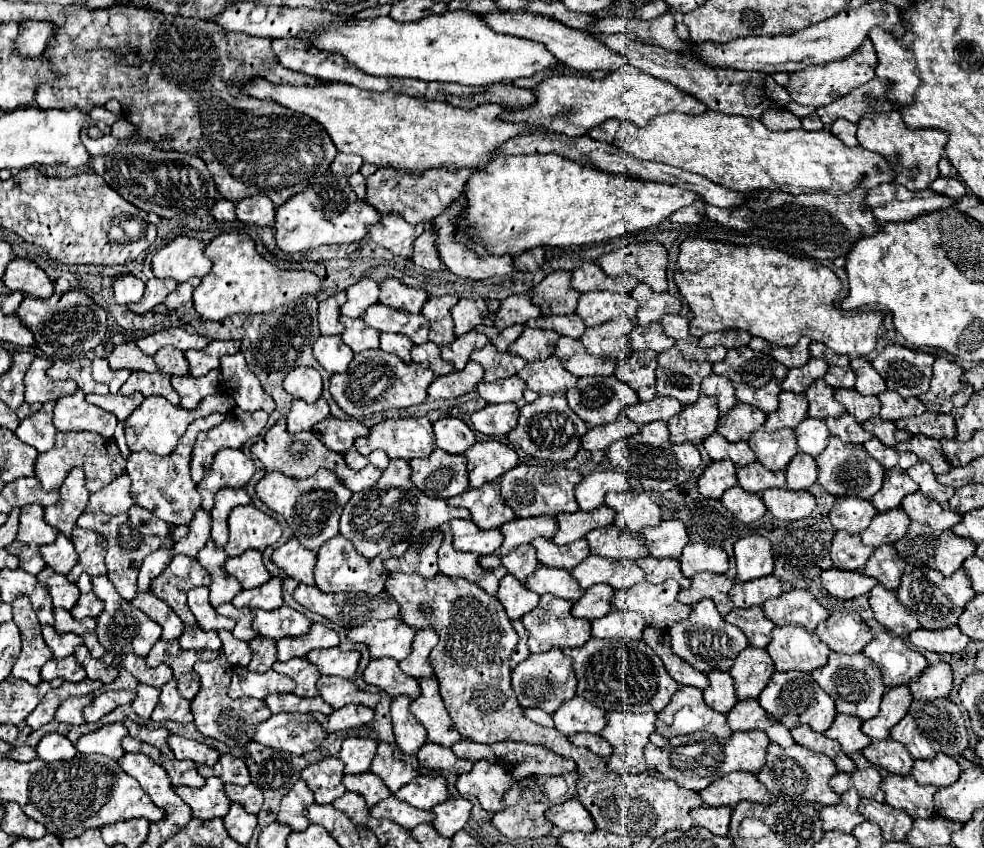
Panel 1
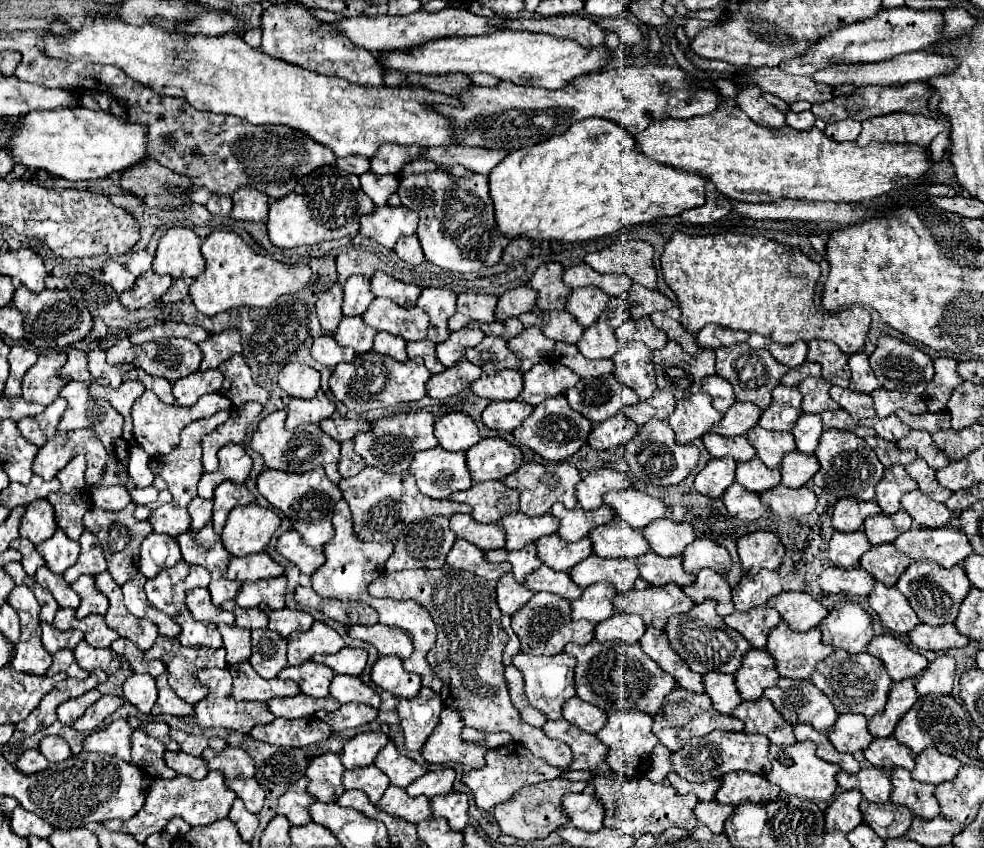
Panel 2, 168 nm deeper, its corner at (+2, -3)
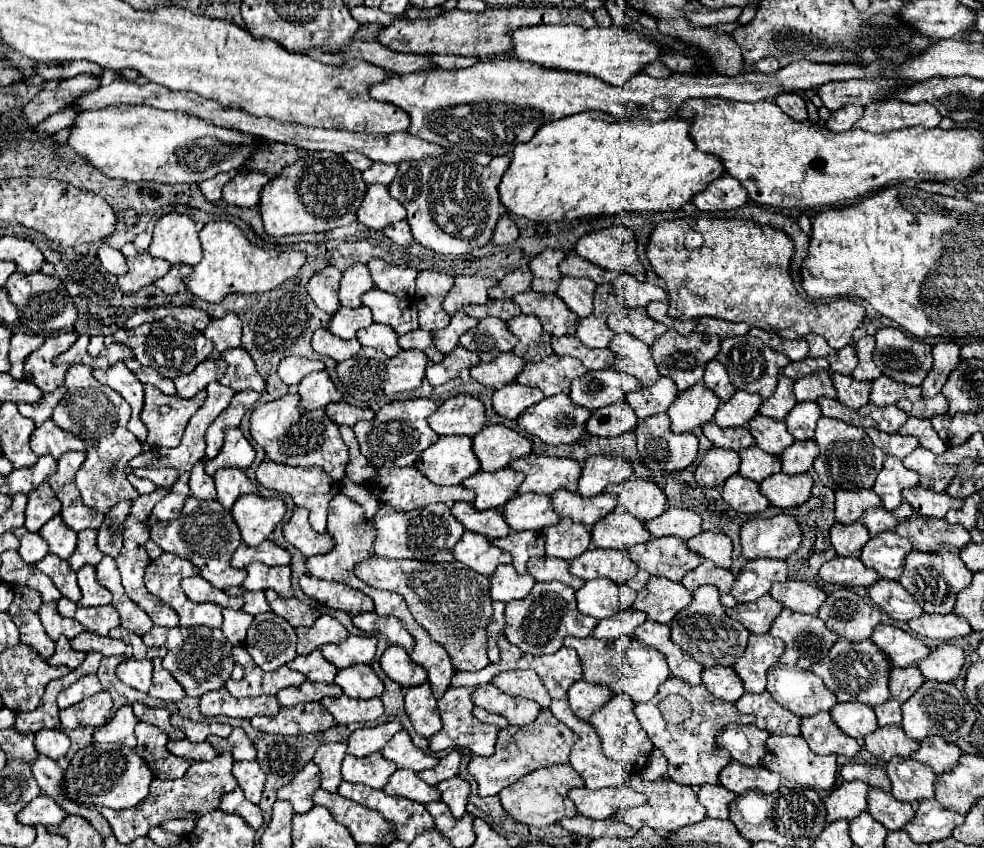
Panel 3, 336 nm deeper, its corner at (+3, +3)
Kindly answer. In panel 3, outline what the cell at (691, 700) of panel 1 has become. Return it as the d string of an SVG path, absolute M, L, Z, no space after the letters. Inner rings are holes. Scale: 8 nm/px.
M674 676L660 686L658 694L650 702L636 704L634 714L654 746L666 756L668 778L692 788L700 788L706 782L718 784L720 770L730 762L728 752L714 750L714 736L718 730L728 724L752 724L756 720L752 714L738 712L734 704L714 698L702 684L688 686L684 680Z

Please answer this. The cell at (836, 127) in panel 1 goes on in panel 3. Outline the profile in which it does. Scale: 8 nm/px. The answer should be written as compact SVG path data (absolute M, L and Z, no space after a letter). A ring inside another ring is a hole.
M844 106L832 112L832 116L826 120L826 128L832 132L846 132L856 124L856 120L862 118L862 112L862 106Z

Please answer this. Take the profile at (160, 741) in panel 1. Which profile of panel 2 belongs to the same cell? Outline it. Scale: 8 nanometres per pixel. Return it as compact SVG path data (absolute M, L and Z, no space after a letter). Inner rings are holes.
M131 720L131 722L133 722L133 726L145 730L149 736L161 740L167 750L181 750L181 748L175 744L175 740L169 736L169 726L167 726L165 722L141 722L141 720Z

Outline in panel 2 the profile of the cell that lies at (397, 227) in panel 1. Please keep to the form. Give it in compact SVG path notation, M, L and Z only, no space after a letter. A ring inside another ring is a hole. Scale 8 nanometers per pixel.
M375 206L373 214L361 218L361 234L385 248L393 248L401 236L411 236L415 230L417 214L405 206Z

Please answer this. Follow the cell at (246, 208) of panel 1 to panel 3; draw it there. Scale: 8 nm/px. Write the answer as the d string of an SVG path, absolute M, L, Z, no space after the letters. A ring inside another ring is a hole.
M240 172L224 186L224 202L240 208L256 208L260 202L260 190L268 184L266 174Z

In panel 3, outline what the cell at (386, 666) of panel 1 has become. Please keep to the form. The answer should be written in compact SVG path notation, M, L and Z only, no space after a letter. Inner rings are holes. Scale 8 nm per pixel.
M388 646L380 658L380 666L390 680L404 688L420 686L422 682L426 682L428 676L422 666L412 662L412 658L402 646Z

